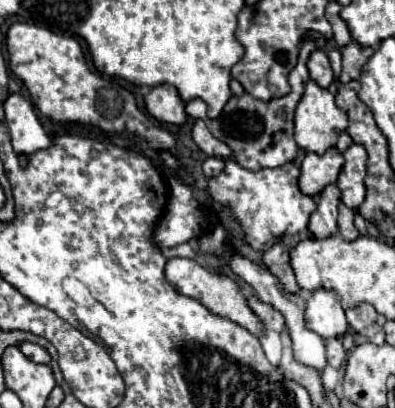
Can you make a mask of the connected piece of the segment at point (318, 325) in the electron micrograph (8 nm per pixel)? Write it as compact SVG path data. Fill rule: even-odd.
M316 289L306 303L306 325L320 337L340 337L348 331L348 321L340 299L330 289Z

